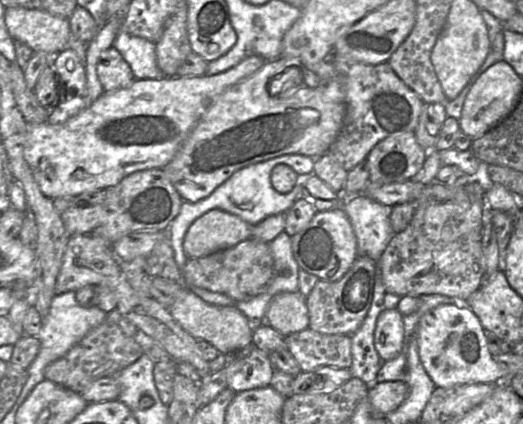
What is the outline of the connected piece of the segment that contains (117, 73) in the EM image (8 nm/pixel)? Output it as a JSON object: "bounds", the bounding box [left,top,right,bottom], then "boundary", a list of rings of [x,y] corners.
{"bounds":[97,46,135,92],"boundary":[[[113,46],[100,54],[97,75],[104,92],[125,88],[135,80],[129,64]]]}

